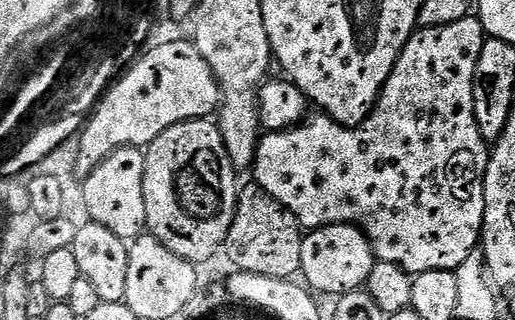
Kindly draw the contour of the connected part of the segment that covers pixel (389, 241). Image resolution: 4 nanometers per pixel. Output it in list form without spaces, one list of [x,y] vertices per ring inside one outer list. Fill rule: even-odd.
[[[476,17],[456,21],[452,25],[443,27],[424,27],[414,32],[408,45],[400,53],[388,81],[382,87],[382,93],[374,104],[374,112],[365,119],[359,127],[347,129],[334,122],[325,113],[314,113],[305,123],[287,131],[272,131],[263,134],[258,140],[258,152],[252,164],[254,171],[253,182],[264,188],[280,205],[291,211],[303,228],[315,229],[324,226],[334,226],[337,223],[349,223],[365,232],[374,248],[374,254],[381,262],[395,263],[408,272],[411,277],[420,273],[428,273],[432,269],[457,271],[460,264],[466,260],[473,251],[479,250],[484,225],[484,181],[486,180],[486,166],[490,160],[490,151],[486,139],[476,125],[474,112],[474,78],[476,77],[476,61],[480,61],[480,49],[486,44],[488,36],[482,28],[482,22]],[[450,107],[466,108],[462,111],[462,123],[450,123]]]

